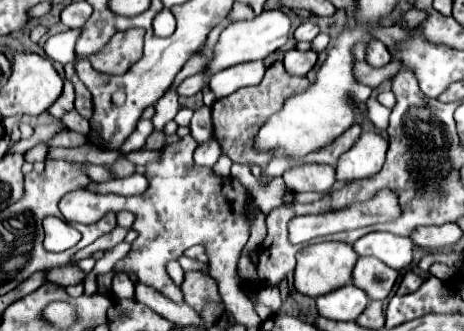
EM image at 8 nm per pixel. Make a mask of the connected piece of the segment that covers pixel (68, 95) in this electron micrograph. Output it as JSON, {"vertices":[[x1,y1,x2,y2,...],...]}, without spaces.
{"vertices":[[65,79,65,87,63,87,63,93,61,97,49,107,49,113,57,119,61,119,65,113,73,111,73,99,75,99,75,91,73,91,73,85]]}

